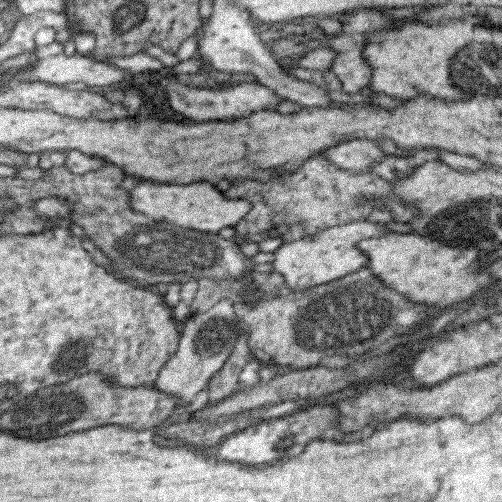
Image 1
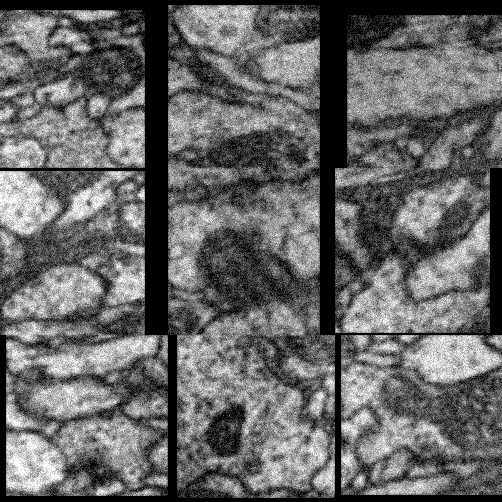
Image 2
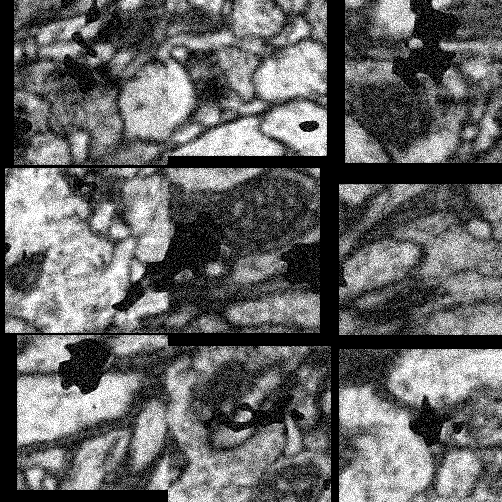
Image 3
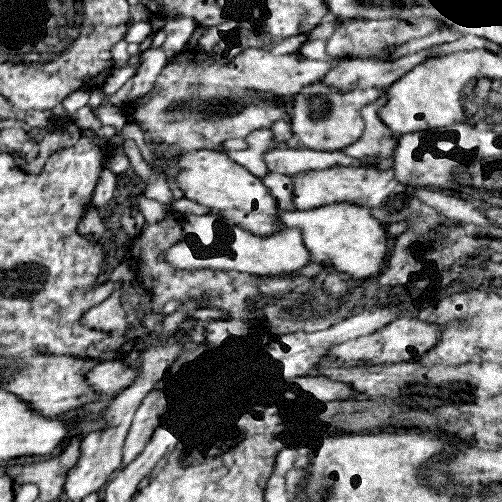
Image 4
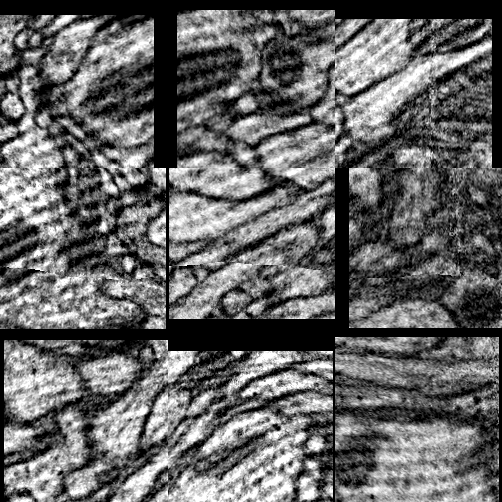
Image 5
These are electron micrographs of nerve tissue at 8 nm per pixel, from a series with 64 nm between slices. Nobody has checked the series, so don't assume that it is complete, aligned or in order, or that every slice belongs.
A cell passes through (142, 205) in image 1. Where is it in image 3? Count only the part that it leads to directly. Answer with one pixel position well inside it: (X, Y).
(160, 103)

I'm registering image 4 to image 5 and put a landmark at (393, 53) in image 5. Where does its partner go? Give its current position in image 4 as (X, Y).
(444, 109)

